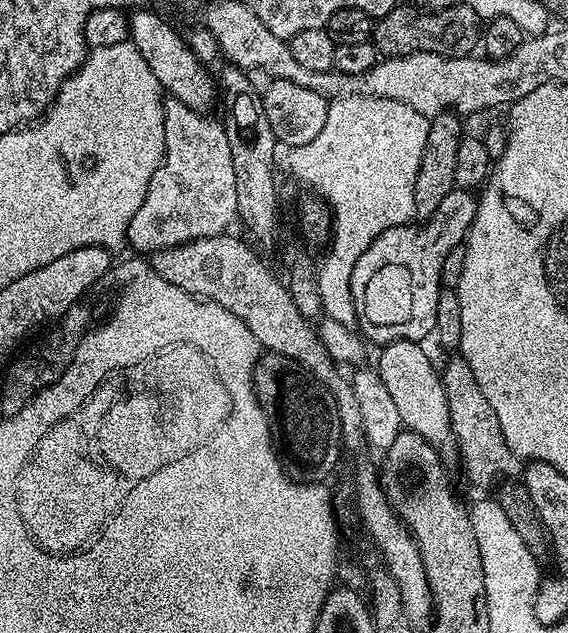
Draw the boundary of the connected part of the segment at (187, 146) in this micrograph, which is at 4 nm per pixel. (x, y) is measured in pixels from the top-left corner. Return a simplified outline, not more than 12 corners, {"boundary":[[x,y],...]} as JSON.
{"boundary":[[164,105],[132,252],[222,235],[237,176],[218,118]]}

